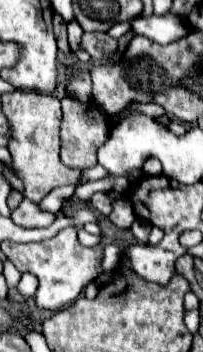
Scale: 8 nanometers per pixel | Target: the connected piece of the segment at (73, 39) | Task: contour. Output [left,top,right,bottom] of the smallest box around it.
[67,20,90,63]

